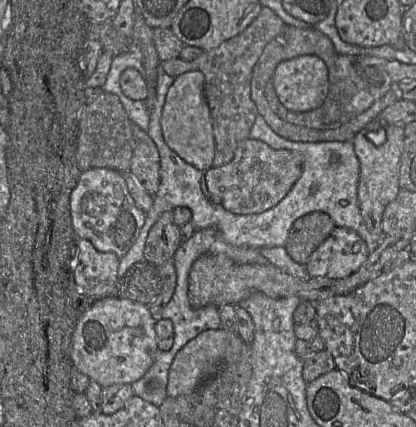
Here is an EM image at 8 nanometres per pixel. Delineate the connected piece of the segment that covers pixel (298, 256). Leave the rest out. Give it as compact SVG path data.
M309 212L294 221L284 248L295 262L305 265L311 254L335 227L334 221L327 213Z

